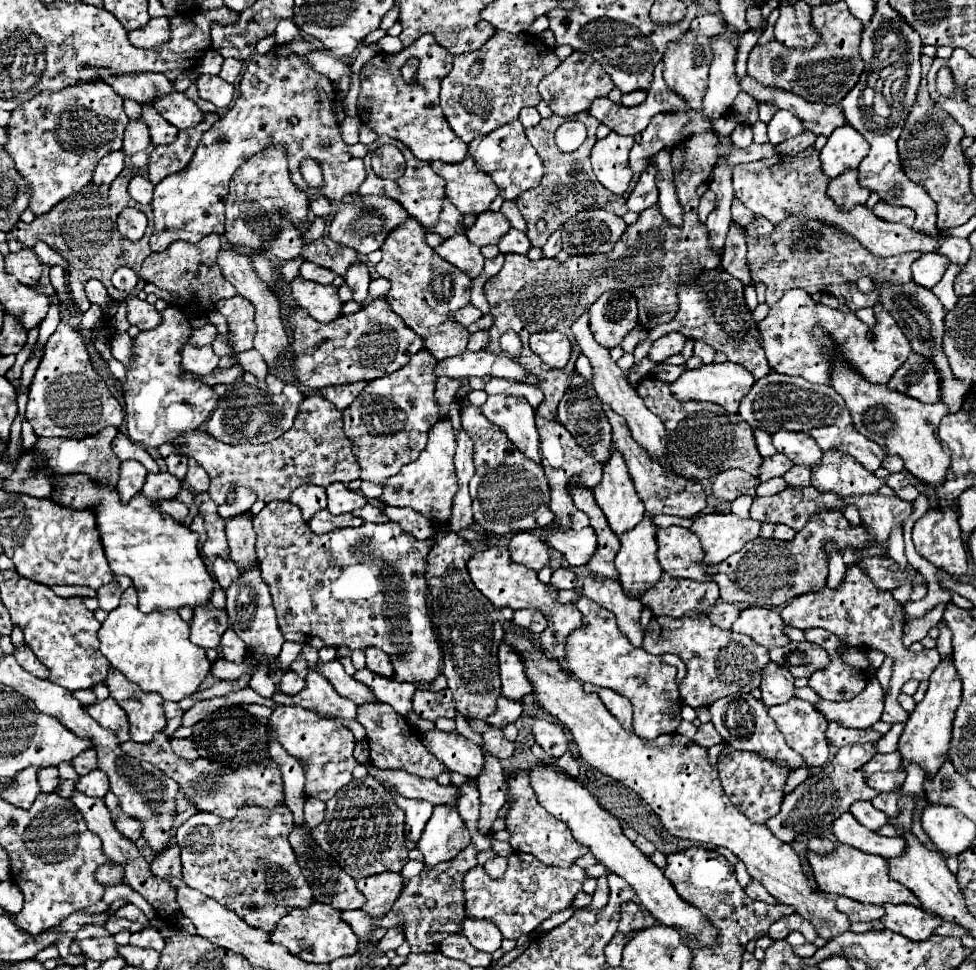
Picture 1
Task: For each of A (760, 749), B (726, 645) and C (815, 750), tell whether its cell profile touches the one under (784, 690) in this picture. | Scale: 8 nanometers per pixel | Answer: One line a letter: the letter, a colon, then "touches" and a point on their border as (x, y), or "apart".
A: touches (764, 704)
B: touches (762, 672)
C: touches (782, 703)

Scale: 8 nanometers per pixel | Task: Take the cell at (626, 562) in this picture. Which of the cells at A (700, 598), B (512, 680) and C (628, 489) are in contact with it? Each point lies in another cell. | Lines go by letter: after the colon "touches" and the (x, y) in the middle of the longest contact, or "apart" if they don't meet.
A: touches (652, 586)
B: apart
C: touches (635, 526)

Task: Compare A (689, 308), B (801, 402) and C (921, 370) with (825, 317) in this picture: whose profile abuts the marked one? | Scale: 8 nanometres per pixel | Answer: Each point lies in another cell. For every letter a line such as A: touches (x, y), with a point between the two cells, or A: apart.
A: touches (762, 348)
B: touches (801, 377)
C: touches (898, 368)

